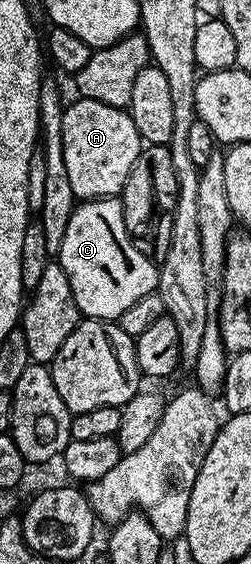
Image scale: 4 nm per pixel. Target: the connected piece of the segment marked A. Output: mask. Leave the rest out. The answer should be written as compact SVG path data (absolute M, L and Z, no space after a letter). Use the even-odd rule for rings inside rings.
M83 97L77 103L67 104L62 117L62 149L64 150L67 176L75 198L80 201L107 199L123 191L142 140L127 110L114 105L102 105Z

